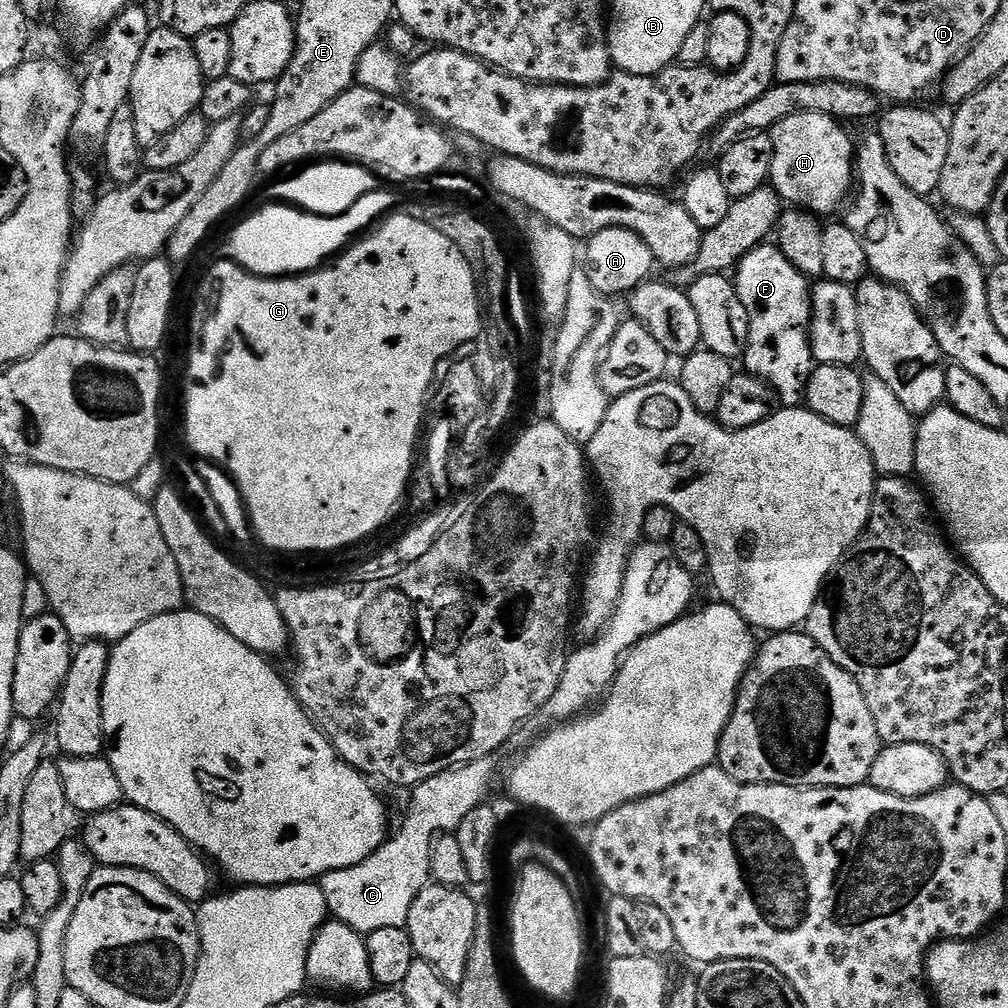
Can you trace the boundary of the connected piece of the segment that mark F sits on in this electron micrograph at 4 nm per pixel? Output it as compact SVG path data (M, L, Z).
M765 242L740 259L734 269L734 283L750 320L748 348L742 357L747 375L757 376L776 391L783 407L801 407L814 367L812 344L808 341L808 328L812 325L809 278L786 260L775 243Z

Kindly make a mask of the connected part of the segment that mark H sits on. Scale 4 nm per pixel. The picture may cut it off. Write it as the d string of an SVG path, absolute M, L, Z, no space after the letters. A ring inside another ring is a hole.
M809 112L782 118L772 128L774 158L770 184L785 205L825 218L849 199L854 188L854 140L852 144L844 128L847 127L841 121L826 114Z

